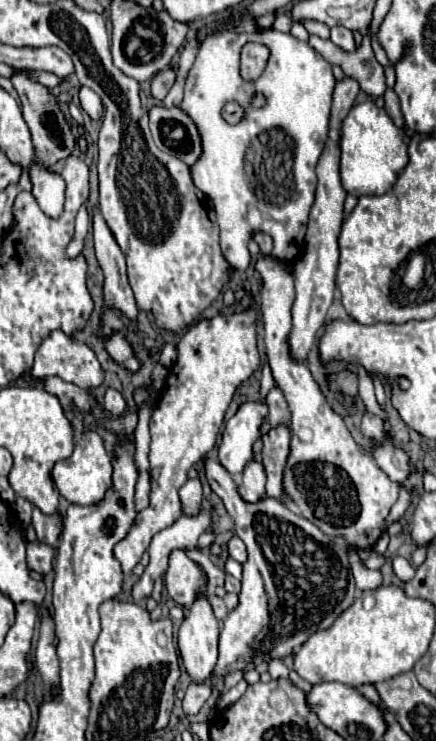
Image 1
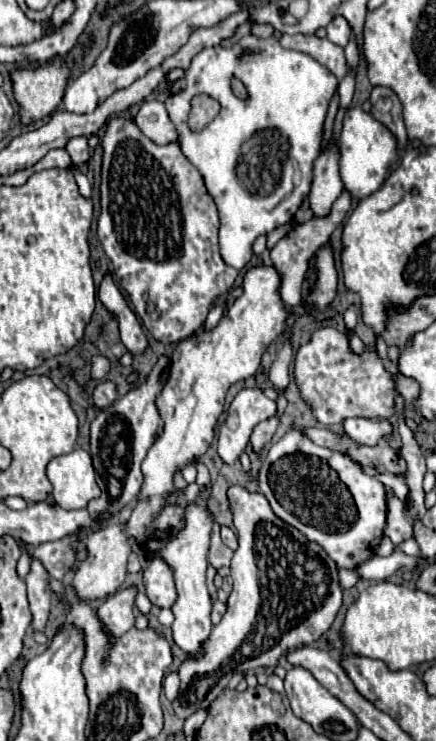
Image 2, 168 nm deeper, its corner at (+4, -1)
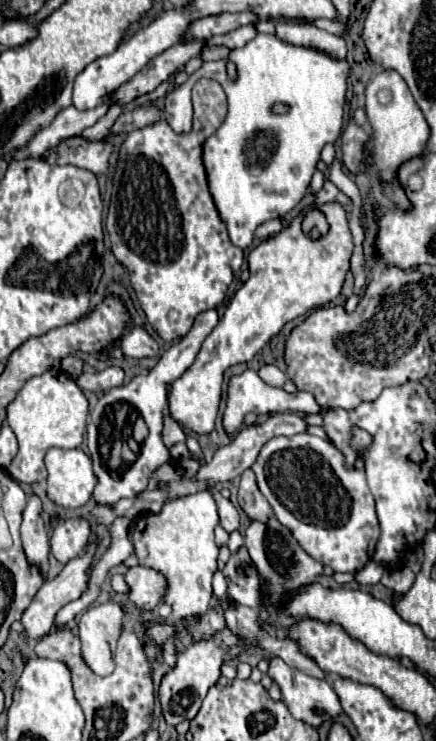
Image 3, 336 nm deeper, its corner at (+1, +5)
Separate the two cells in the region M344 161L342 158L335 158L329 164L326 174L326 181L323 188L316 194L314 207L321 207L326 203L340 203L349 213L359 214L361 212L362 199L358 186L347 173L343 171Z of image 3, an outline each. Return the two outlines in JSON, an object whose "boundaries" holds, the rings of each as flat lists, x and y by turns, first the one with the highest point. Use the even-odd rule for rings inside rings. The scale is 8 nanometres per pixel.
{"boundaries":[[[335,158,329,164,329,170,326,174,326,179,332,181,344,195,350,198,351,208,349,213,359,214,361,212,362,199,358,190,358,186,347,173,343,171,344,161,342,158]],[[327,180,323,184,323,188,316,194,316,199,314,201,314,207,321,207,326,203,336,202,340,203,344,208,351,208,351,201,332,181]]]}

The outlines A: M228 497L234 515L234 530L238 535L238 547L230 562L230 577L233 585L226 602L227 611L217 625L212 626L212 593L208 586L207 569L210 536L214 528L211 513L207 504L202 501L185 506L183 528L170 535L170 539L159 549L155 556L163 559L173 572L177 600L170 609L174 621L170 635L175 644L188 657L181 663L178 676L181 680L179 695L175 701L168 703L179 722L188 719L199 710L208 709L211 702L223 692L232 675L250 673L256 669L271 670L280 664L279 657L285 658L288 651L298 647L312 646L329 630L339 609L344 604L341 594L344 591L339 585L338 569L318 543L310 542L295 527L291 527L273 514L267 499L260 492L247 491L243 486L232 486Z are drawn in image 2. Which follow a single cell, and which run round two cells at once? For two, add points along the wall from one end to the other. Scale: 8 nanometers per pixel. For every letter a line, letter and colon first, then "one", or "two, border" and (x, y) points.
A: two, border (212, 626), (208, 636), (201, 644), (201, 652), (195, 656), (188, 656)

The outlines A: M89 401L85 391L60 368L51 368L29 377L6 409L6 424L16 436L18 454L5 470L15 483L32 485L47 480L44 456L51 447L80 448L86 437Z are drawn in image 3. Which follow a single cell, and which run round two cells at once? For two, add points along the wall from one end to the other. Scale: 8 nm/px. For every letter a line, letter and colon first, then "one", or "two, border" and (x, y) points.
A: one

